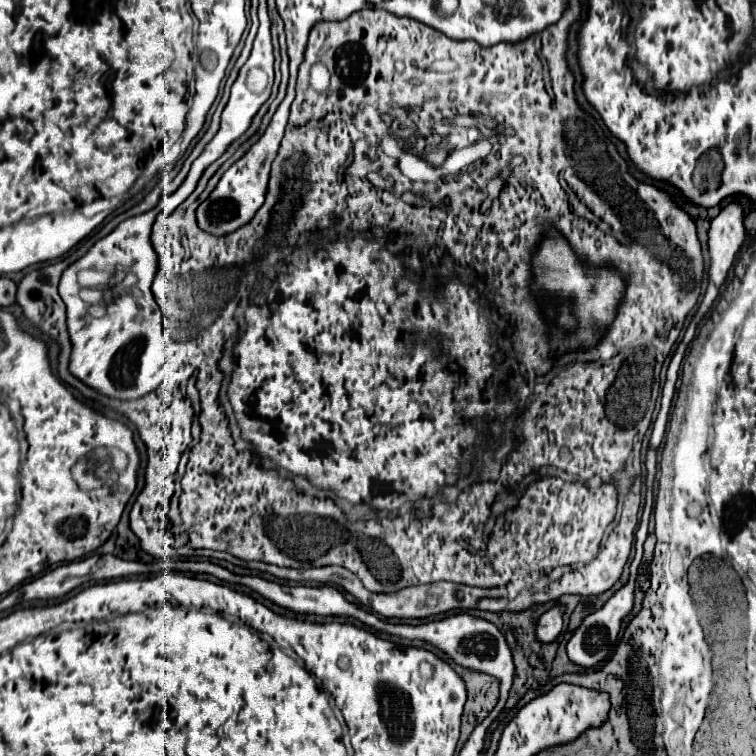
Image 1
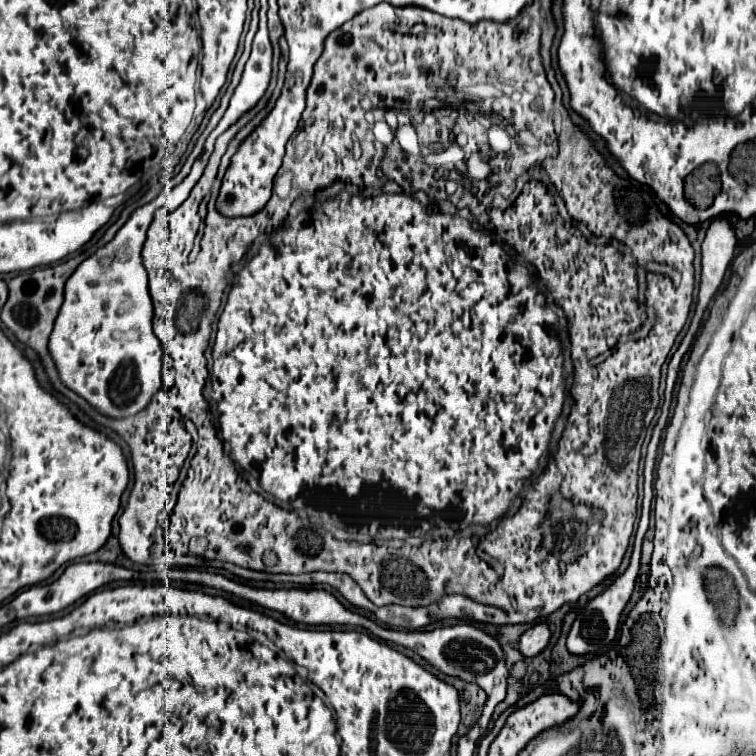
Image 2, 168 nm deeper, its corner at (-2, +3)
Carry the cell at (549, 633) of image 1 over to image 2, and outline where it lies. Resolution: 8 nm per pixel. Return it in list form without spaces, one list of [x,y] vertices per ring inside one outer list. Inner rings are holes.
[[[536,623],[532,625],[522,637],[520,637],[520,653],[524,657],[534,657],[538,655],[550,641],[552,629],[548,623]]]

